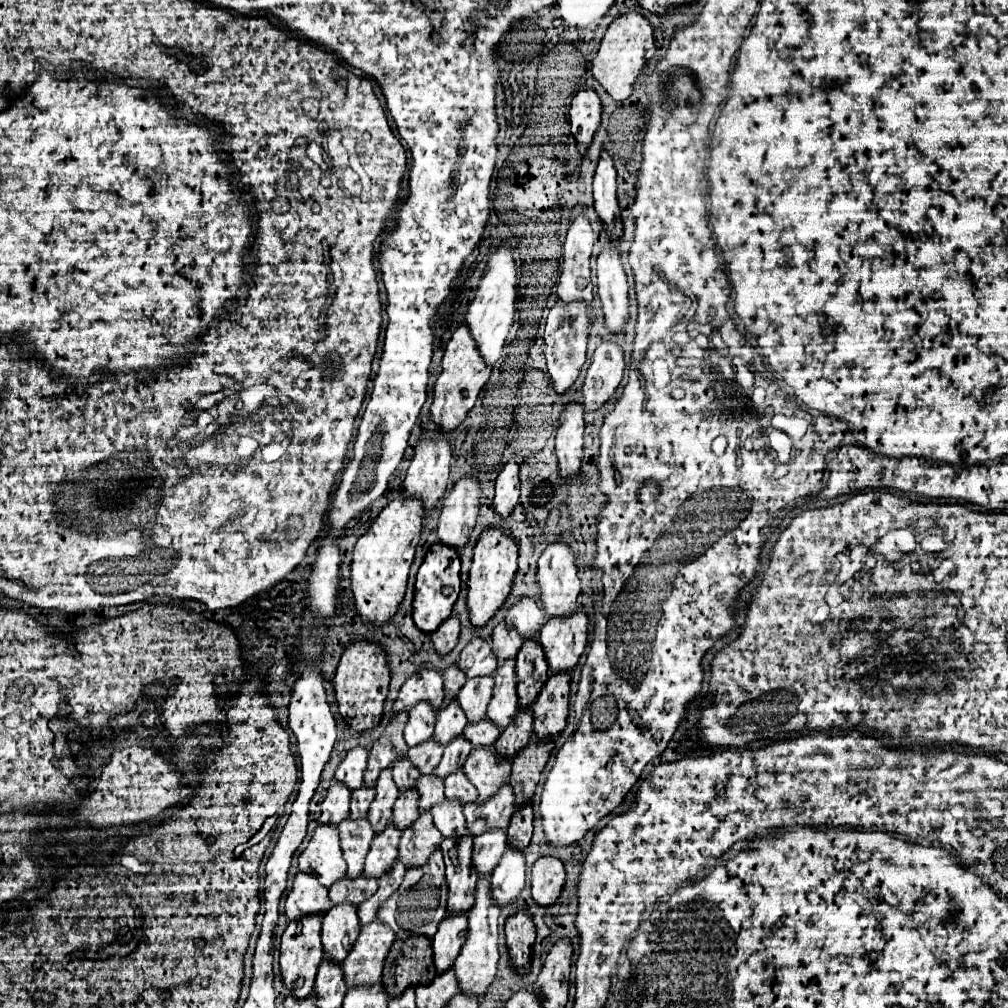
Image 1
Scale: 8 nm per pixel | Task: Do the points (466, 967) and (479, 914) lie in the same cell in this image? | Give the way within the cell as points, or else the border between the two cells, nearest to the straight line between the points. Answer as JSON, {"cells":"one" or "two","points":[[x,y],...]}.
{"cells":"one","points":[[482,935]]}

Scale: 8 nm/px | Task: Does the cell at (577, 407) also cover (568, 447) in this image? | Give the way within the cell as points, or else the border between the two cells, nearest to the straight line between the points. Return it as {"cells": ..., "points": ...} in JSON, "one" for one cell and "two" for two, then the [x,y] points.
{"cells":"one","points":[[574,433]]}

